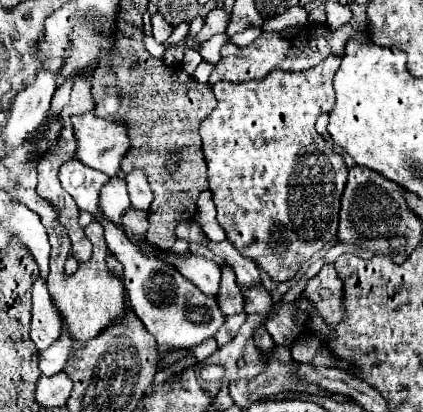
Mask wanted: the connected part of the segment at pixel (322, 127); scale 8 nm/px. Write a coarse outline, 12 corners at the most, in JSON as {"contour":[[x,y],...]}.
{"contour":[[321,114],[316,130],[328,142],[328,147],[336,148],[327,132],[329,115]]}

